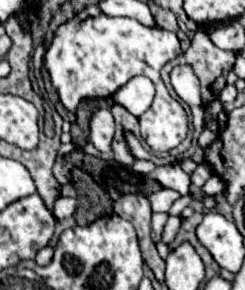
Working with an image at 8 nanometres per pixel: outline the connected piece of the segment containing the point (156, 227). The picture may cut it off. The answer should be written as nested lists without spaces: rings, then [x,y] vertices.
[[[153,213],[151,218],[151,237],[155,244],[157,244],[162,237],[162,232],[166,221],[169,217],[168,213]]]

